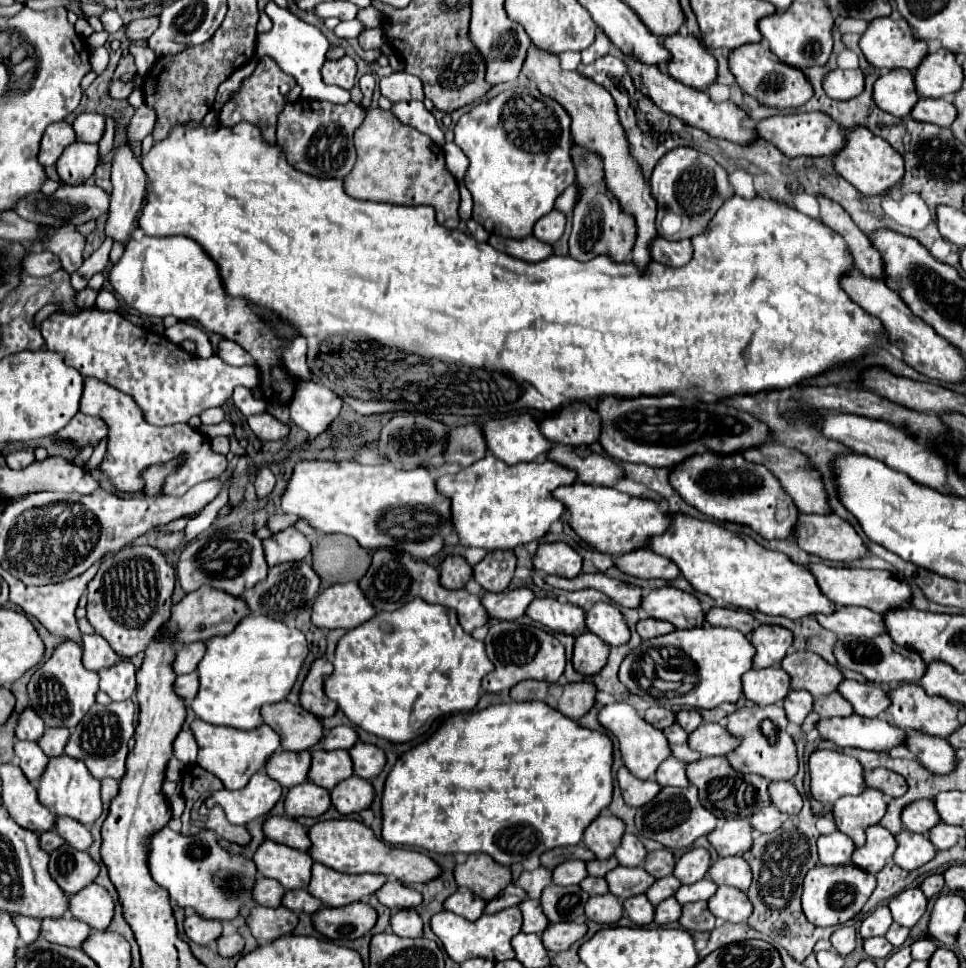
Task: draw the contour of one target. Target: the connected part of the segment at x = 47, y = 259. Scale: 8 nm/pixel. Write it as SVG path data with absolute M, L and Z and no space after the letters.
M41 251L41 253L31 253L25 257L23 261L23 269L27 275L33 275L33 277L47 277L55 271L61 269L61 263L59 263L59 257L51 251Z

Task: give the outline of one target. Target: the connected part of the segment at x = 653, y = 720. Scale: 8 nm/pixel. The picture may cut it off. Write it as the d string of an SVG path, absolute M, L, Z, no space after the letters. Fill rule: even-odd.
M651 707L651 709L647 709L647 713L645 713L645 721L651 723L655 729L665 729L665 727L673 725L675 719L677 719L677 717L675 717L675 711L665 709L665 707Z

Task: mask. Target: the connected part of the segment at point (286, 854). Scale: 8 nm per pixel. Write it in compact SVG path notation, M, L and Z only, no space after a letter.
M267 839L253 855L253 861L263 877L279 881L285 889L307 889L309 885L313 859L305 851Z

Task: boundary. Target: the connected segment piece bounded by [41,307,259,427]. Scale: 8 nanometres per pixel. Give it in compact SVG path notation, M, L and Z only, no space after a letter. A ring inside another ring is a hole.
M97 307L79 309L79 313L53 313L41 323L45 347L65 355L67 363L83 377L95 377L135 399L147 423L165 427L187 423L193 415L205 409L221 407L233 395L235 387L255 389L259 385L259 371L253 365L231 367L217 355L201 359L183 351L147 327L133 325L115 311L101 311Z

